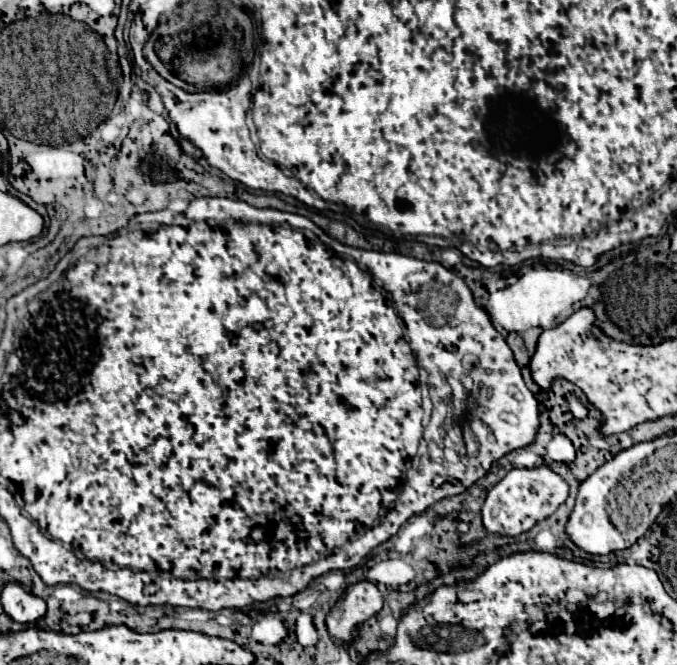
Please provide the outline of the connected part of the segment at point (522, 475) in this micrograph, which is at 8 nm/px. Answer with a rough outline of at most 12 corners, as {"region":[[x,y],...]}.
{"region":[[551,467],[511,469],[487,495],[483,525],[517,537],[565,503]]}

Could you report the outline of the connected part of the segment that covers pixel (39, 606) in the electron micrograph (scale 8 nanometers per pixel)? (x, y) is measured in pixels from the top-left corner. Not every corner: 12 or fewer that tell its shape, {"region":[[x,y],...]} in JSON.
{"region":[[15,581],[3,585],[5,613],[19,623],[39,621],[45,599]]}

